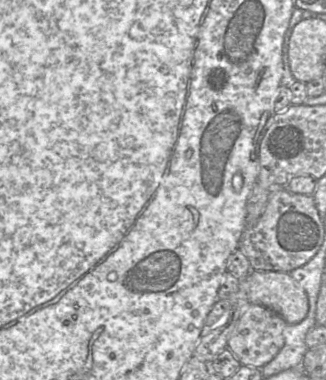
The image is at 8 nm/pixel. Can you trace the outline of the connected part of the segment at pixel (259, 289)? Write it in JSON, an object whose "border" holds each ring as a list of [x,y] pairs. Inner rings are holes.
{"border":[[[252,271],[247,277],[247,298],[251,304],[271,309],[288,324],[300,323],[308,314],[307,295],[289,273]]]}

